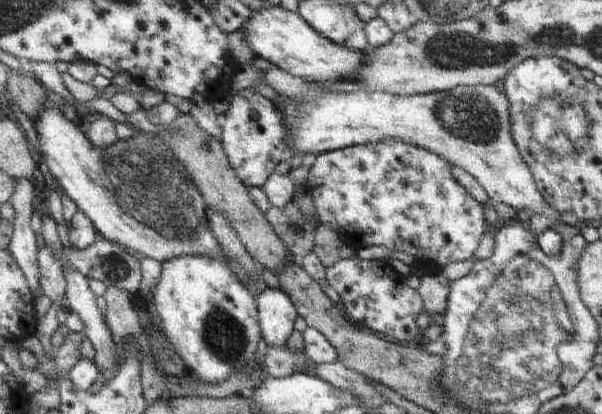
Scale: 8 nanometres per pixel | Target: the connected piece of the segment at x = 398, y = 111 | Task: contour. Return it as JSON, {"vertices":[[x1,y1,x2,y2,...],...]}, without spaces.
{"vertices":[[279,66,264,70,264,80,268,86,277,90,282,96,288,96,298,106,298,122,296,128,289,129,293,136,293,150,296,154,322,154,336,149,348,148,382,140,402,140,413,143,414,146,422,147,422,150,437,154,445,158,452,166,460,167,472,175,472,178,484,189,493,203,502,202,513,208,515,212,526,210,528,214,540,214,556,224,562,223,560,214,552,206,544,202,536,185,532,180,530,171,512,138,510,138,510,116,508,116,508,100,502,90,494,84,488,86,454,86,453,89,442,92,430,92,428,94,414,95,409,97,394,96,385,92,366,92,358,90,350,94,326,90,311,79,300,78,282,70]]}

